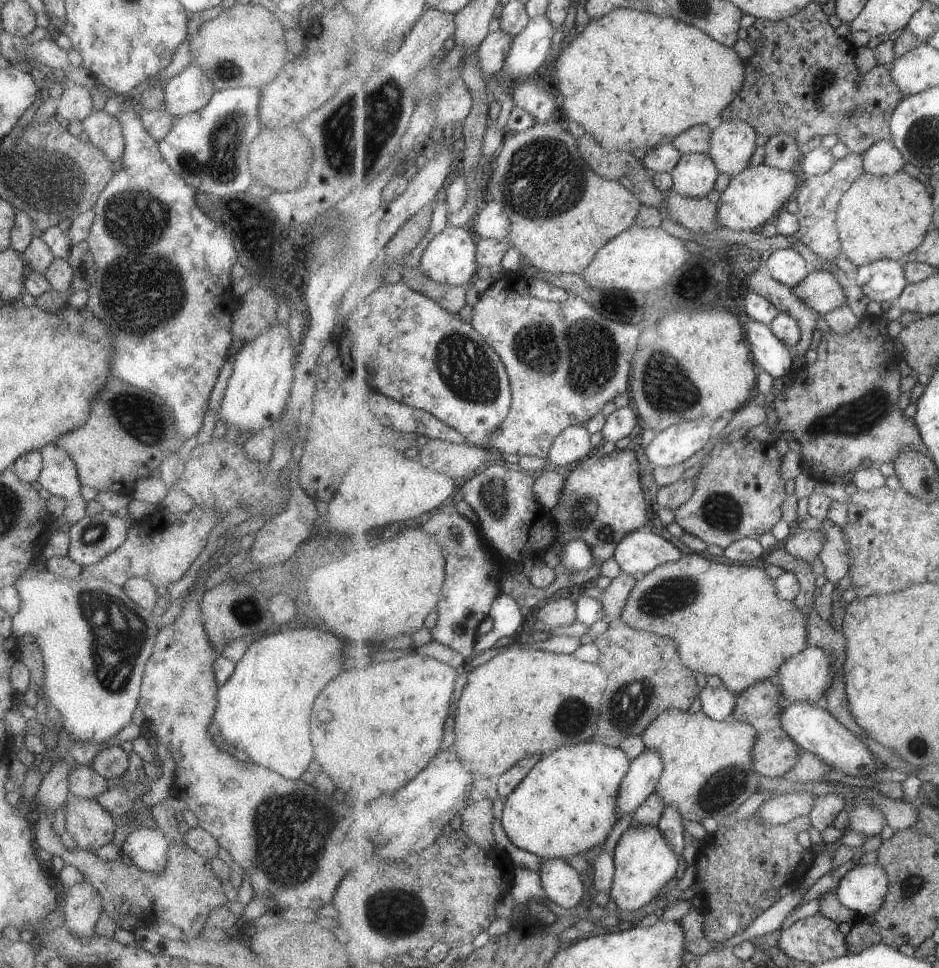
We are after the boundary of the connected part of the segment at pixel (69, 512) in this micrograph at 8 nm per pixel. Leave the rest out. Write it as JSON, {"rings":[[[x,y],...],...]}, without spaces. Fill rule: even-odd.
{"rings":[[[56,443],[46,444],[39,451],[42,467],[36,481],[50,495],[65,500],[63,514],[57,520],[63,525],[63,530],[67,530],[68,526],[86,515],[87,504],[79,493],[82,484],[78,481],[76,468],[69,454]]]}

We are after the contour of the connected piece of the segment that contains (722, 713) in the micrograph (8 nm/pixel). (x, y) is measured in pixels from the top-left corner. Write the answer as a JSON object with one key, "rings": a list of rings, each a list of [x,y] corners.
{"rings":[[[726,686],[704,687],[700,691],[701,709],[707,716],[725,721],[732,719],[738,695]]]}

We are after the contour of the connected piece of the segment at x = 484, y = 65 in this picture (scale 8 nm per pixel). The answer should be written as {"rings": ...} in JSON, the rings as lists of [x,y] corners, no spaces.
{"rings":[[[499,28],[490,32],[480,44],[477,54],[481,60],[481,70],[487,78],[498,76],[505,66],[507,54],[510,53],[515,38],[516,36],[511,36]]]}

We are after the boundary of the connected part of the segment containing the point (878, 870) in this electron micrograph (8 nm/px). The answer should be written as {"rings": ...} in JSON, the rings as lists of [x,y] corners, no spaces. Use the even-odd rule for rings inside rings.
{"rings":[[[862,864],[848,871],[839,881],[839,900],[858,916],[869,917],[885,905],[890,892],[890,875],[879,864]]]}

